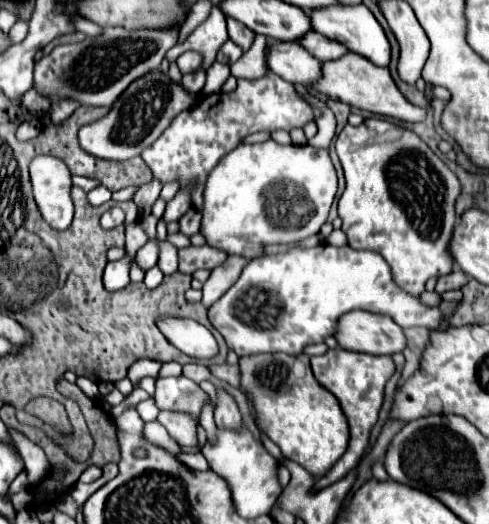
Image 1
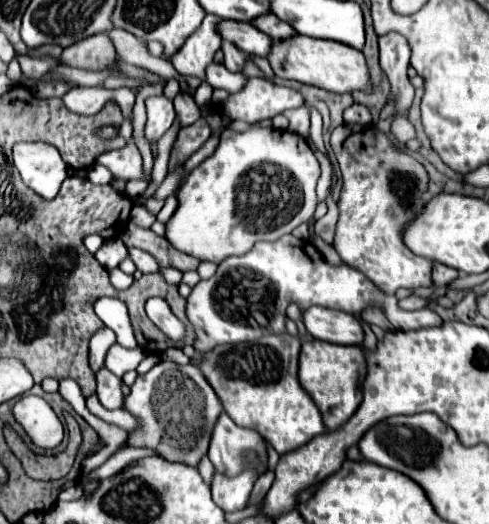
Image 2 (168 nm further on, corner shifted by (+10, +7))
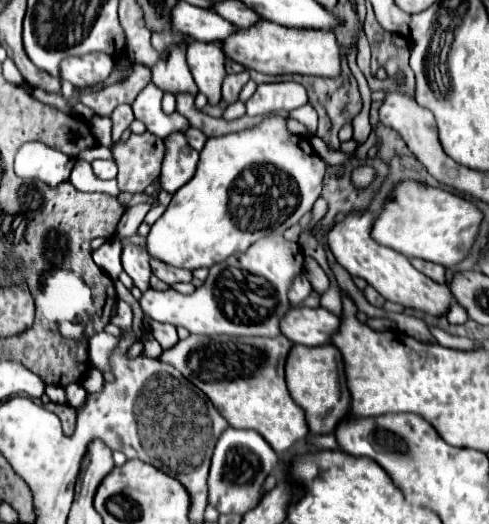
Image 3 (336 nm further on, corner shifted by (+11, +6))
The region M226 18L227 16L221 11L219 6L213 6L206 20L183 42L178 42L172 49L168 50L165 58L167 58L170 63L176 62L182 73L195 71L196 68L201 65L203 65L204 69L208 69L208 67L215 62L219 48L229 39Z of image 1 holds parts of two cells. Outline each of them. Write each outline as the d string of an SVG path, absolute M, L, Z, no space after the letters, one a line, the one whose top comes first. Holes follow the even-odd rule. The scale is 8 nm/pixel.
M213 6L206 20L183 42L168 50L165 58L173 63L186 51L200 52L203 55L203 68L208 69L215 62L219 48L229 39L226 18L219 6Z
M186 51L175 61L182 73L195 71L202 65L203 55L196 51Z

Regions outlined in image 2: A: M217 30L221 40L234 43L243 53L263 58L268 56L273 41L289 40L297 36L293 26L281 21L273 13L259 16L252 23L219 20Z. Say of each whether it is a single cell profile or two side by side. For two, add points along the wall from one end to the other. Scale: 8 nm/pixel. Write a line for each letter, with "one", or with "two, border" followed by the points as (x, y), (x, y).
A: two, border (252, 23), (262, 31), (273, 40)

